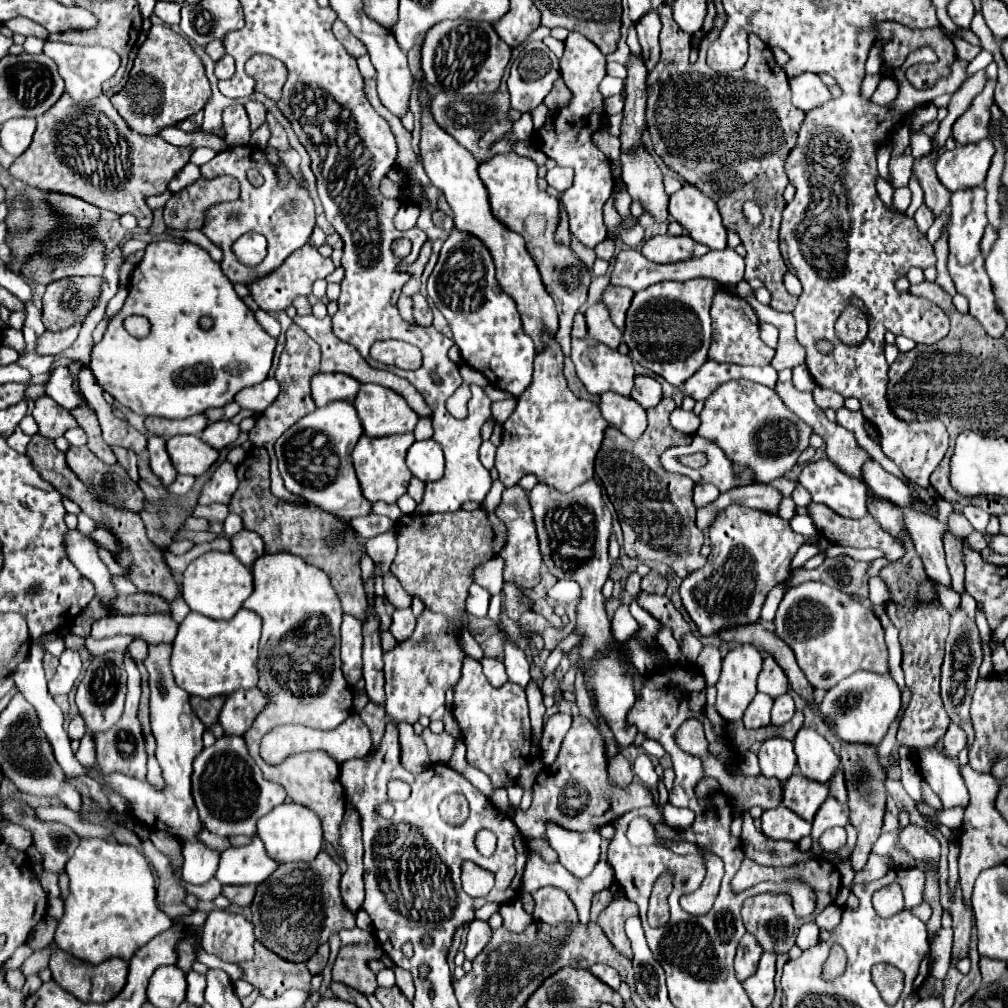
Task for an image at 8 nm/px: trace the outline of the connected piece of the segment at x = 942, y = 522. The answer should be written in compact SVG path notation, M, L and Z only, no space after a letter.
M937 499L938 518L914 512L904 508L904 520L906 520L906 530L910 532L916 552L920 554L926 574L942 586L950 586L950 574L948 566L944 560L944 546L942 546L942 534L944 526L947 525L948 517L953 512L952 505L942 499Z

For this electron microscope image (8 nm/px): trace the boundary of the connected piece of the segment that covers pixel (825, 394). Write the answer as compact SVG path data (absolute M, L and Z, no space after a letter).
M816 385L812 394L817 406L822 410L831 408L836 411L844 405L844 398L833 390Z

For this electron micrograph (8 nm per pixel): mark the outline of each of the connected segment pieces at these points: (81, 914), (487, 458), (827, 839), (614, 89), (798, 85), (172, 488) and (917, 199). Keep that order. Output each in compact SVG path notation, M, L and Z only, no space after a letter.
M82 838L66 864L70 896L54 942L74 958L100 964L112 956L130 960L154 936L172 928L172 920L156 906L156 882L148 860L134 848L100 838Z
M490 440L483 441L479 449L479 458L483 466L490 470L494 467L496 446Z
M832 828L820 836L820 846L824 852L836 852L846 844L846 830L844 828Z
M606 76L602 82L600 82L600 94L604 98L608 96L614 96L614 94L622 94L624 90L624 82L620 78L614 78L614 76Z
M802 74L798 78L792 78L790 90L792 90L792 104L802 112L808 112L818 104L830 100L830 92L822 84L818 74Z
M178 474L176 480L174 480L166 490L172 492L172 494L186 494L186 492L192 488L192 484L194 484L194 478L192 478L192 476Z
M914 175L910 178L908 187L912 192L912 200L905 213L909 218L913 218L917 209L924 203L924 193Z

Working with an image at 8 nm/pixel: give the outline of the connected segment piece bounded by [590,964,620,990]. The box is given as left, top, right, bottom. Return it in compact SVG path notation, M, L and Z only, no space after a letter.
M596 964L596 966L590 968L590 972L592 972L596 978L600 978L604 984L608 984L610 988L618 990L618 986L620 986L620 976L618 976L618 972L616 972L614 968L608 968L608 966L602 966L602 964Z

